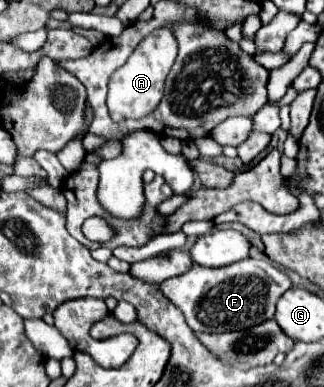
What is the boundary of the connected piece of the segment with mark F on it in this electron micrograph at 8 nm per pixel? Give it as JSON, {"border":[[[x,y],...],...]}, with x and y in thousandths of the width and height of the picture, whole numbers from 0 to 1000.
{"border":[[[750,669],[676,695],[596,685],[577,705],[503,726],[491,747],[503,747],[503,762],[565,804],[590,850],[633,860],[744,855],[843,824],[861,767],[898,742],[892,716],[849,690],[836,700],[836,690],[836,680],[799,669]]]}

